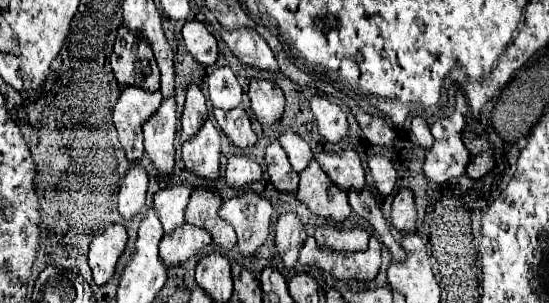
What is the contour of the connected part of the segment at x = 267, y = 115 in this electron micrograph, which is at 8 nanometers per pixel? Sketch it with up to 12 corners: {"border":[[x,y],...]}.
{"border":[[252,80],[250,108],[262,126],[282,118],[284,94],[272,80]]}

